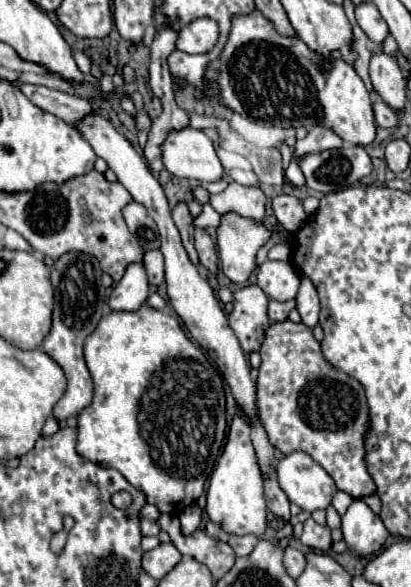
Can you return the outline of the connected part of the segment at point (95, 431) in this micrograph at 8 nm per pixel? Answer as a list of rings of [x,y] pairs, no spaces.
[[[143,304],[137,312],[111,312],[111,314],[103,316],[99,326],[95,328],[95,332],[85,342],[85,362],[87,362],[87,368],[91,372],[91,376],[93,376],[93,382],[95,382],[95,394],[93,394],[93,402],[79,414],[77,454],[87,458],[93,464],[103,466],[103,468],[119,470],[127,478],[127,482],[131,486],[145,492],[147,502],[157,506],[159,512],[179,514],[185,506],[193,504],[203,494],[205,480],[213,472],[217,456],[219,456],[223,440],[225,440],[225,428],[227,428],[227,422],[225,422],[225,392],[223,392],[223,380],[221,380],[219,372],[207,360],[203,350],[199,346],[195,346],[185,336],[183,328],[179,326],[179,322],[173,316],[169,316],[169,314],[161,312],[161,310],[155,310],[155,308],[147,306],[147,304]]]

